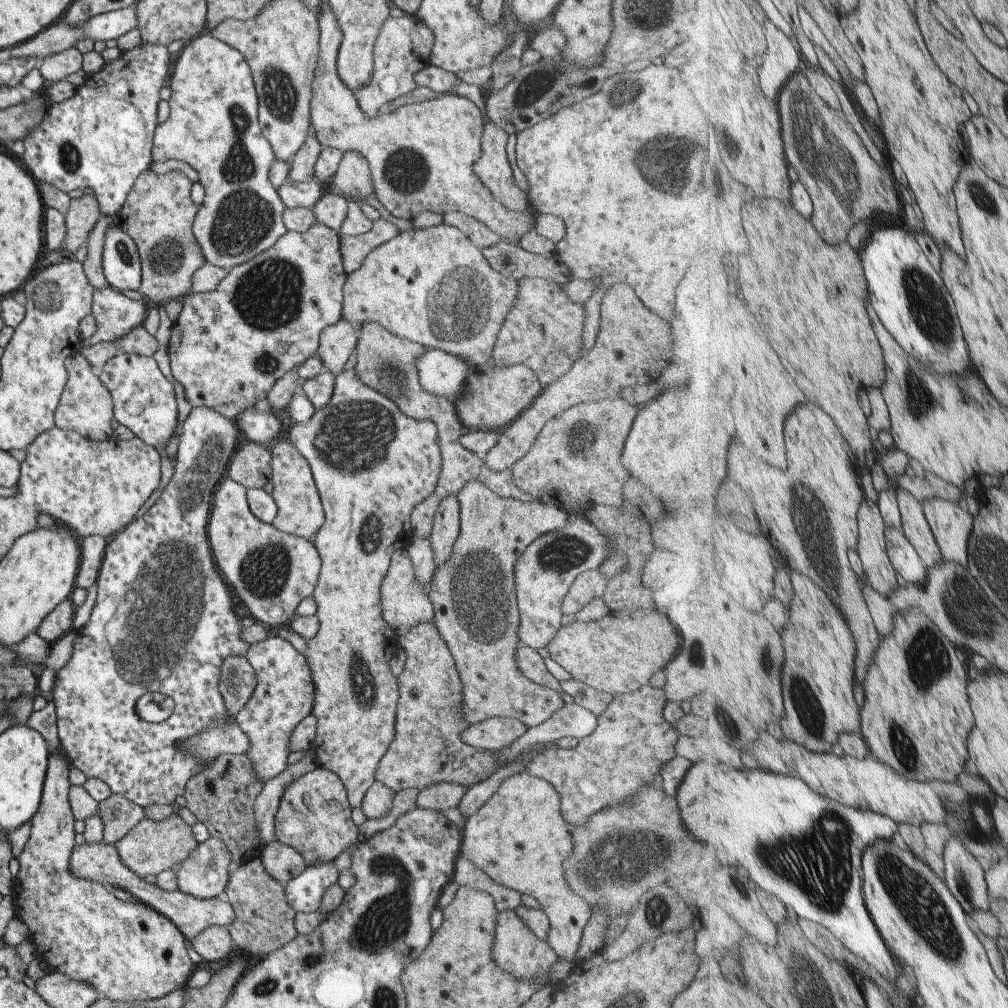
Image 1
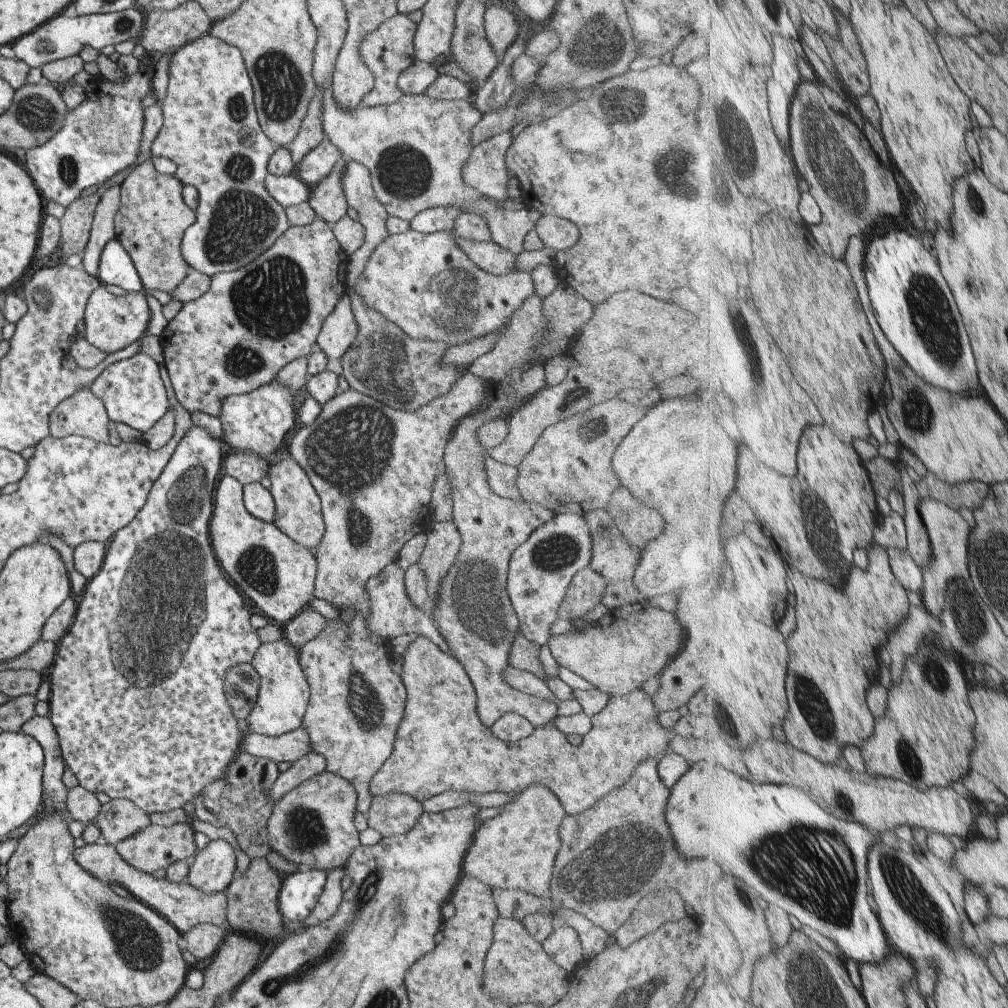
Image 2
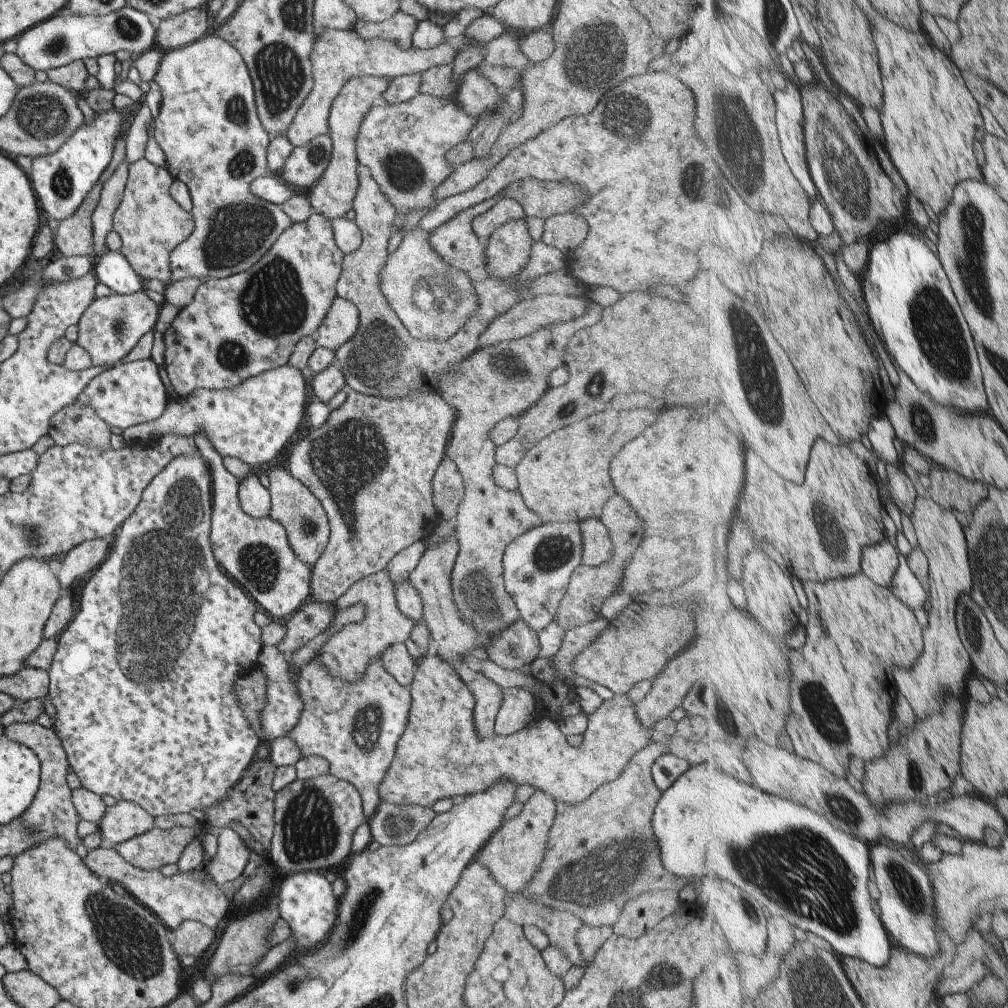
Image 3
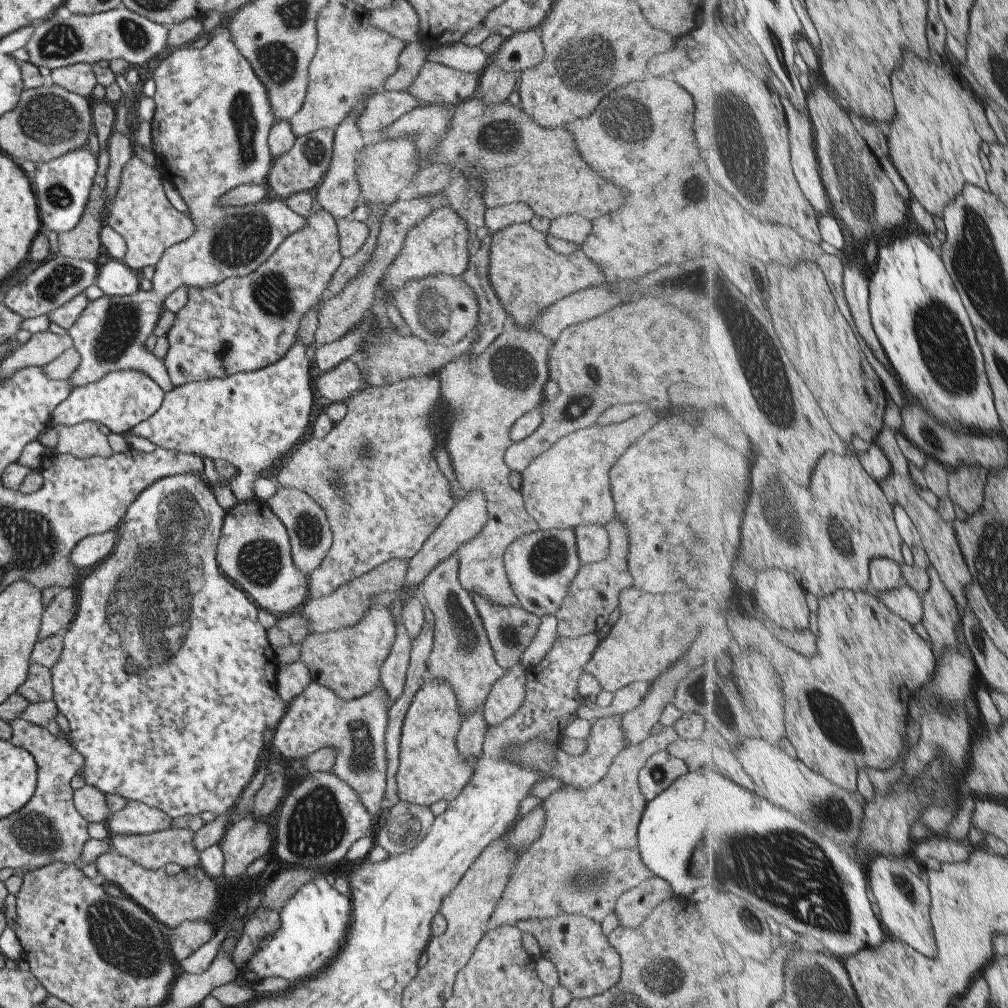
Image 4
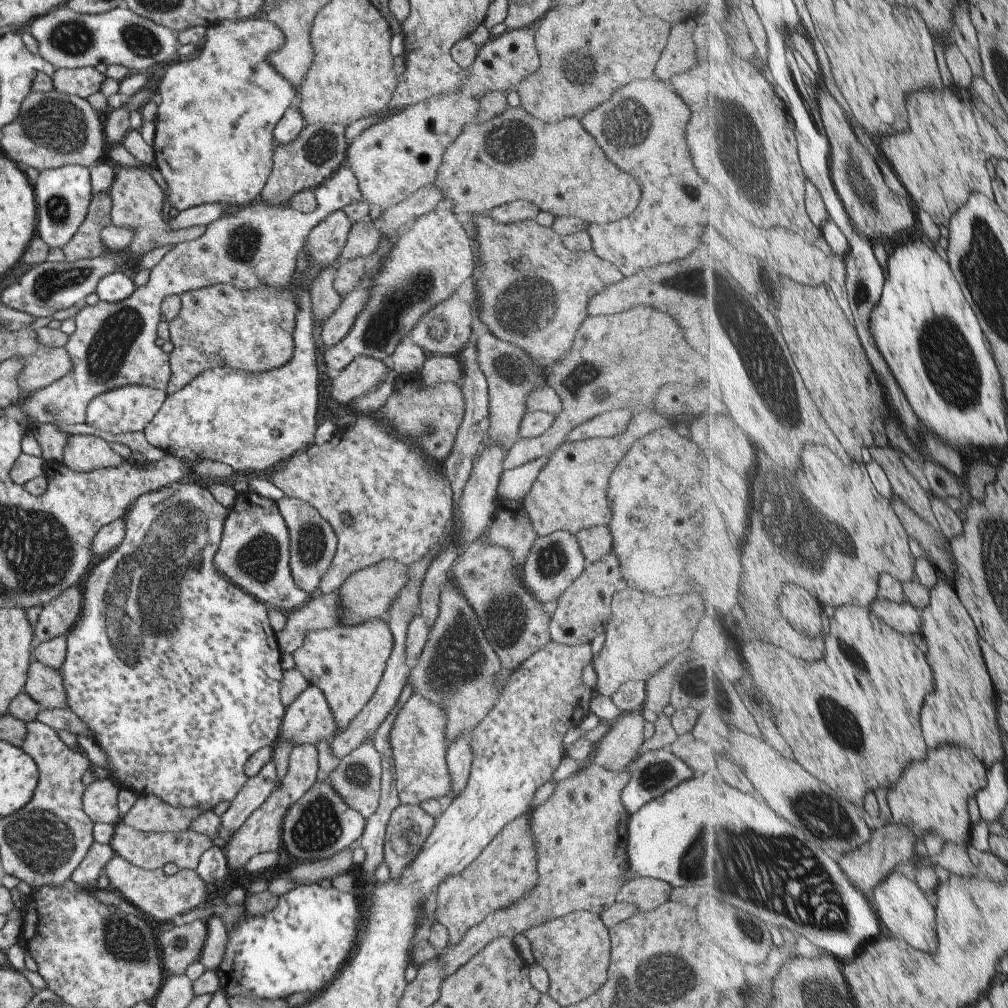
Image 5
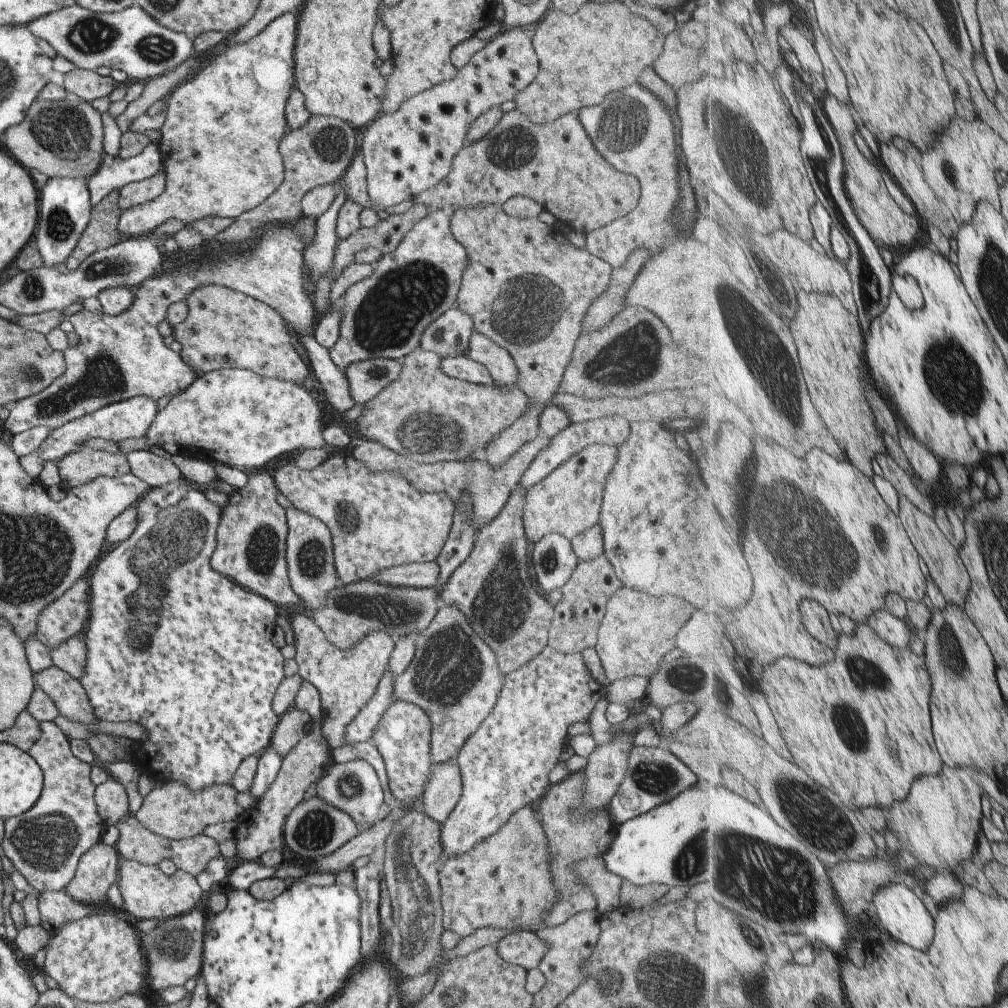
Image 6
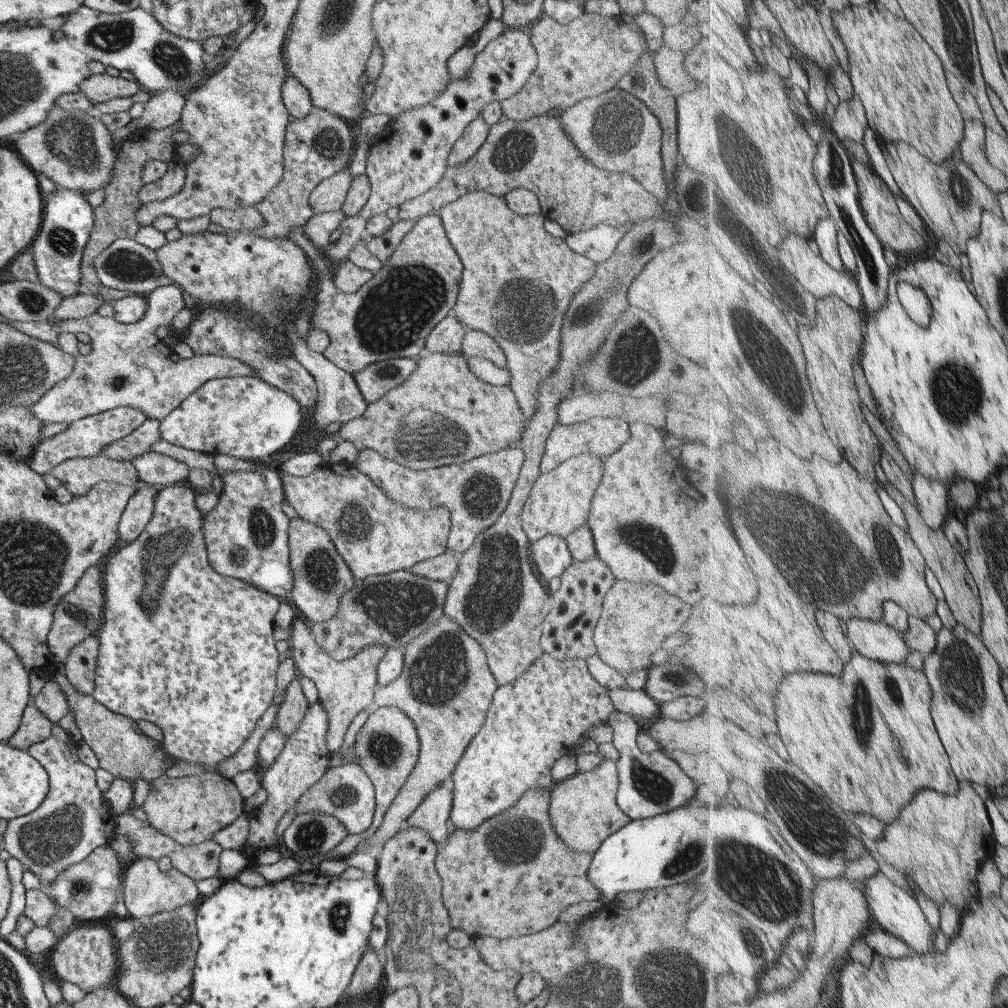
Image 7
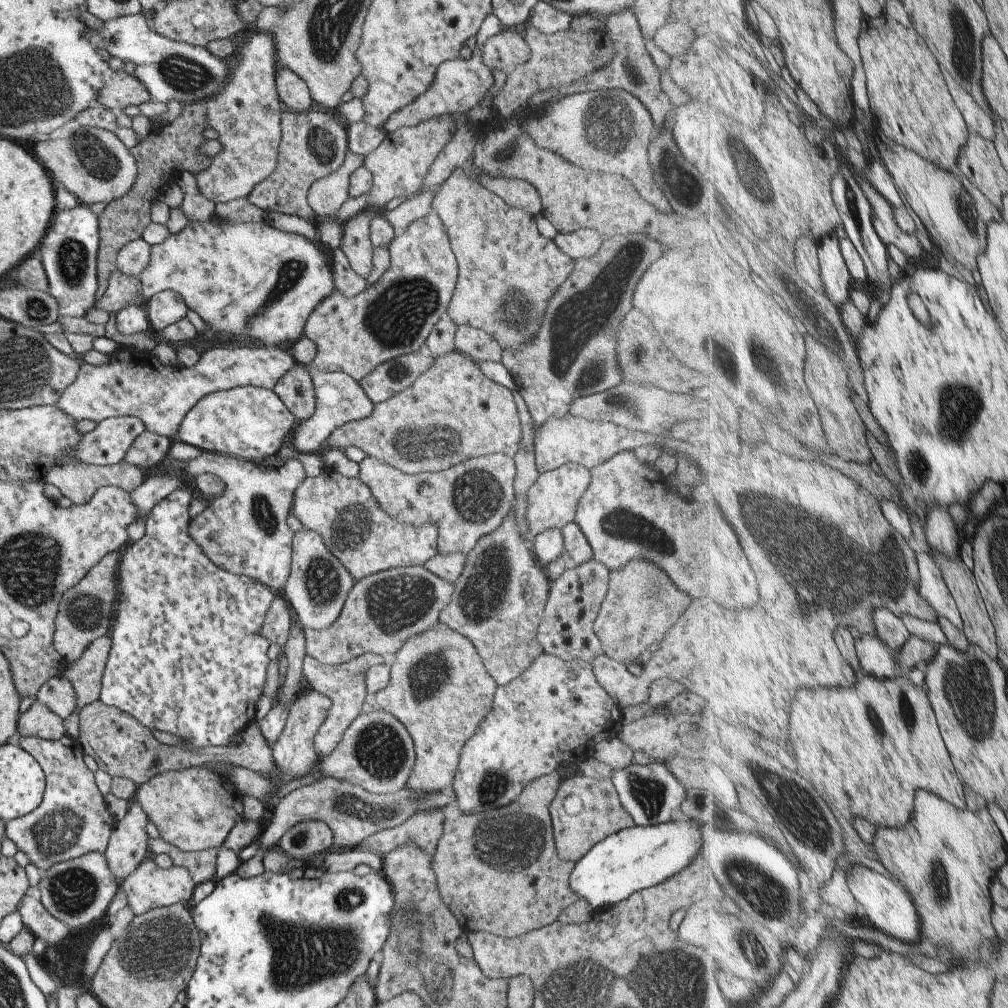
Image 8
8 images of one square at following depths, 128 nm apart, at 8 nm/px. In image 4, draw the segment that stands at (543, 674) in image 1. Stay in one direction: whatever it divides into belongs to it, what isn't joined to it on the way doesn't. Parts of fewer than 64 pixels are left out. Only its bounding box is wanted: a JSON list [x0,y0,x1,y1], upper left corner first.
[471,596,542,669]

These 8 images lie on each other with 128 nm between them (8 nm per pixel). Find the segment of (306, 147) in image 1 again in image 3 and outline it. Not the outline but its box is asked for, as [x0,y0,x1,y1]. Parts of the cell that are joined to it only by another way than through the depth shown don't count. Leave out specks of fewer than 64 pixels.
[286,28,457,146]

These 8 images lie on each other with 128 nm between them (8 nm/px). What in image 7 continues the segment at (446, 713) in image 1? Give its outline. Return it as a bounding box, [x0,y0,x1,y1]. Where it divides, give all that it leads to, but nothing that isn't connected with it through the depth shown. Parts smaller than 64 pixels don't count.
[310,707,420,865]

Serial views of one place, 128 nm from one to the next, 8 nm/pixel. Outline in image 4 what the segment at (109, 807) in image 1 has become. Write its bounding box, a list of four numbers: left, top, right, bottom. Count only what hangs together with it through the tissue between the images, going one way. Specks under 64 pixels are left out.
[105,801,172,835]

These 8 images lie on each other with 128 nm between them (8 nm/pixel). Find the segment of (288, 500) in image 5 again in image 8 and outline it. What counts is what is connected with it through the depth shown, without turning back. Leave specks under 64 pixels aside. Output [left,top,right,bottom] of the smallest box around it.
[281,528,354,631]

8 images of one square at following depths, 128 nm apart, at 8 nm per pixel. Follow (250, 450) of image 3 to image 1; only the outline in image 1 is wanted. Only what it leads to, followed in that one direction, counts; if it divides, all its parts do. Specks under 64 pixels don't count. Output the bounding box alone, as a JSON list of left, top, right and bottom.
[236,404,282,447]

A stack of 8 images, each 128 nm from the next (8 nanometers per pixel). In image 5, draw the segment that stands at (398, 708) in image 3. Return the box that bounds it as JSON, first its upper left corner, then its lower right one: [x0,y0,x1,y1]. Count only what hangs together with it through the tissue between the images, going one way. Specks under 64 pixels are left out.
[279,685,381,819]

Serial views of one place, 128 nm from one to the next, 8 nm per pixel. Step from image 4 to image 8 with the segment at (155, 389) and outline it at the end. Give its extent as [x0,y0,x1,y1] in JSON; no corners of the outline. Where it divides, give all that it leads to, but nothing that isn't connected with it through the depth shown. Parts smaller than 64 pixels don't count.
[70,416,146,465]

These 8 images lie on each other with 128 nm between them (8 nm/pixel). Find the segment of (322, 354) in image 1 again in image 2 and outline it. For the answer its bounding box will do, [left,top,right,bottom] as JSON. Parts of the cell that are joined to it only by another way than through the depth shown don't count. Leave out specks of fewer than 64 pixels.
[317,293,359,360]

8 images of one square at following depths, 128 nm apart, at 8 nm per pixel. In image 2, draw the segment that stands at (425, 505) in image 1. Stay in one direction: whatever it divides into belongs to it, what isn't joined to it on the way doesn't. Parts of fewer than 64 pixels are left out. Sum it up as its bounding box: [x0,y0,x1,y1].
[340,160,523,501]

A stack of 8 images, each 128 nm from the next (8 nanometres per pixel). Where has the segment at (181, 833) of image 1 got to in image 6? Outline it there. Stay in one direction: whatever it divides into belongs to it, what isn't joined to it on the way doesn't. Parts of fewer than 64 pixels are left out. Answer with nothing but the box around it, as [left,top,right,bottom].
[115,813,221,877]

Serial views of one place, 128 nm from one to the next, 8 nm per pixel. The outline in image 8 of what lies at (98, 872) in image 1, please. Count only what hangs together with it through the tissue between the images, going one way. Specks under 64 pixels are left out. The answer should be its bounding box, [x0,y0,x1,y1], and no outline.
[120,857,197,915]

